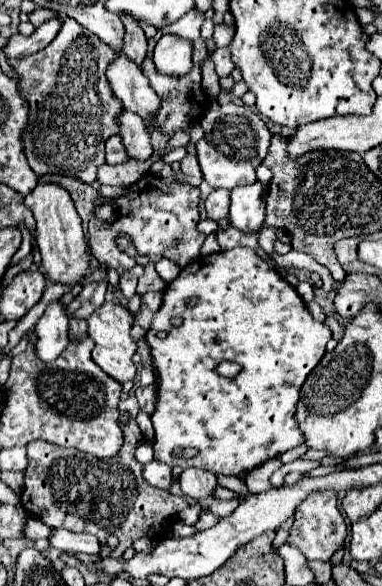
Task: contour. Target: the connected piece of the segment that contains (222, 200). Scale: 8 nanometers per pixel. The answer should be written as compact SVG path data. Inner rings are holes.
M224 190L224 192L212 192L210 198L206 198L204 202L204 208L206 208L206 216L208 220L224 220L228 218L228 208L230 208L230 192Z

